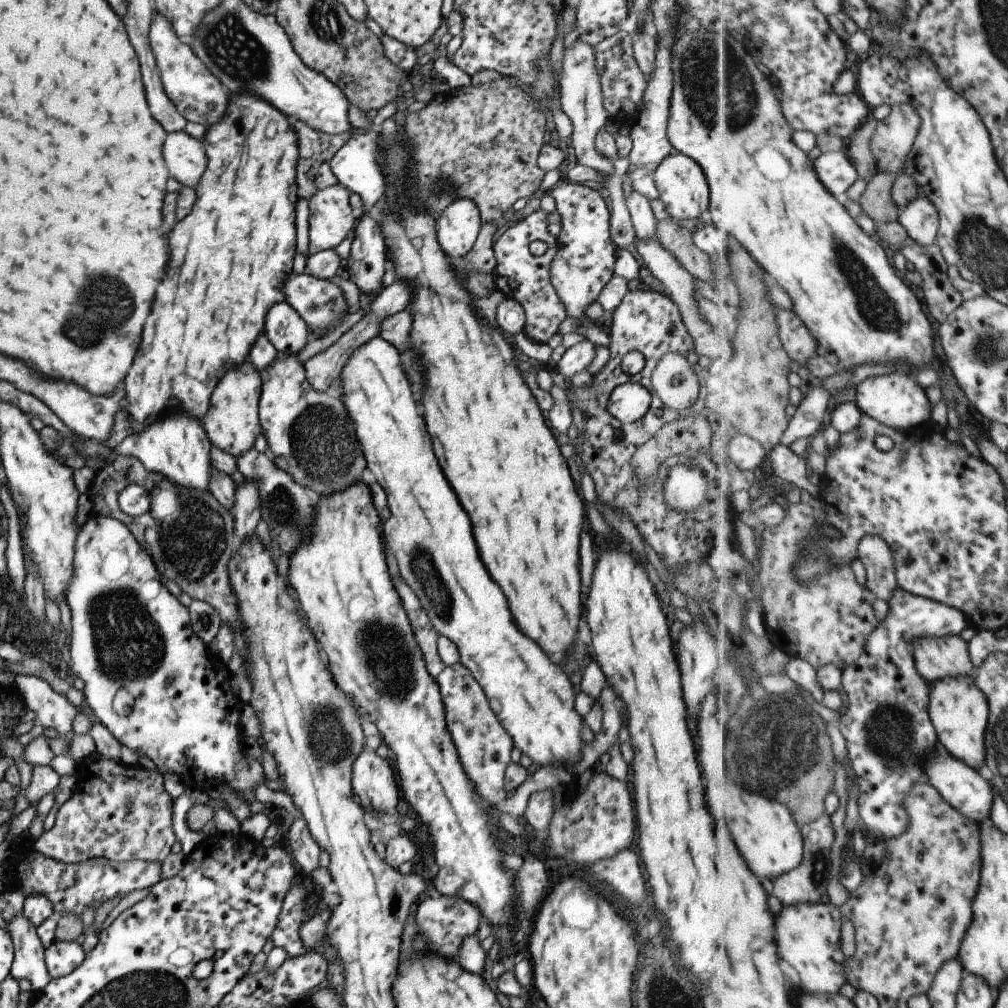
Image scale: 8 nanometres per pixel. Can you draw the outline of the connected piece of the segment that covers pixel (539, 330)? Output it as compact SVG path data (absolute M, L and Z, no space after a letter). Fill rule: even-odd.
M542 209L510 226L493 244L493 252L497 259L497 266L492 274L495 288L504 297L516 300L523 307L523 332L532 342L548 344L558 333L560 324L567 318L566 308L551 282L551 265L558 250L555 231L547 221L547 213ZM535 240L548 245L548 250L543 256L536 257L530 253L530 243Z

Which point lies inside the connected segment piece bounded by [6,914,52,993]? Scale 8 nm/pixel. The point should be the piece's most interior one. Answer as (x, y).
(29, 963)

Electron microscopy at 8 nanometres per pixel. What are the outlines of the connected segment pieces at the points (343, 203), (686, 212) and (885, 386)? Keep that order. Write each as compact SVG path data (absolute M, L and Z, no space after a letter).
M335 185L312 194L310 207L310 246L309 255L320 253L329 249L336 249L346 239L354 228L357 218L352 216L352 208L349 202L351 192Z
M673 152L654 172L655 187L674 221L702 221L709 210L709 187L702 168L692 158Z
M886 374L885 376L874 376L862 382L857 388L857 402L859 408L878 423L891 427L892 432L904 433L910 429L926 425L932 419L933 406L929 400L926 390L912 380L908 374Z

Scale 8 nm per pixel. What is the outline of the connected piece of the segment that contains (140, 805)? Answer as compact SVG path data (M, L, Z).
M90 754L77 765L77 783L71 798L58 810L54 826L44 832L35 842L34 852L62 863L82 863L91 859L105 858L109 861L151 861L162 863L171 853L177 841L173 832L172 796L164 790L161 772L147 770L135 764L124 764L118 759L109 759Z

